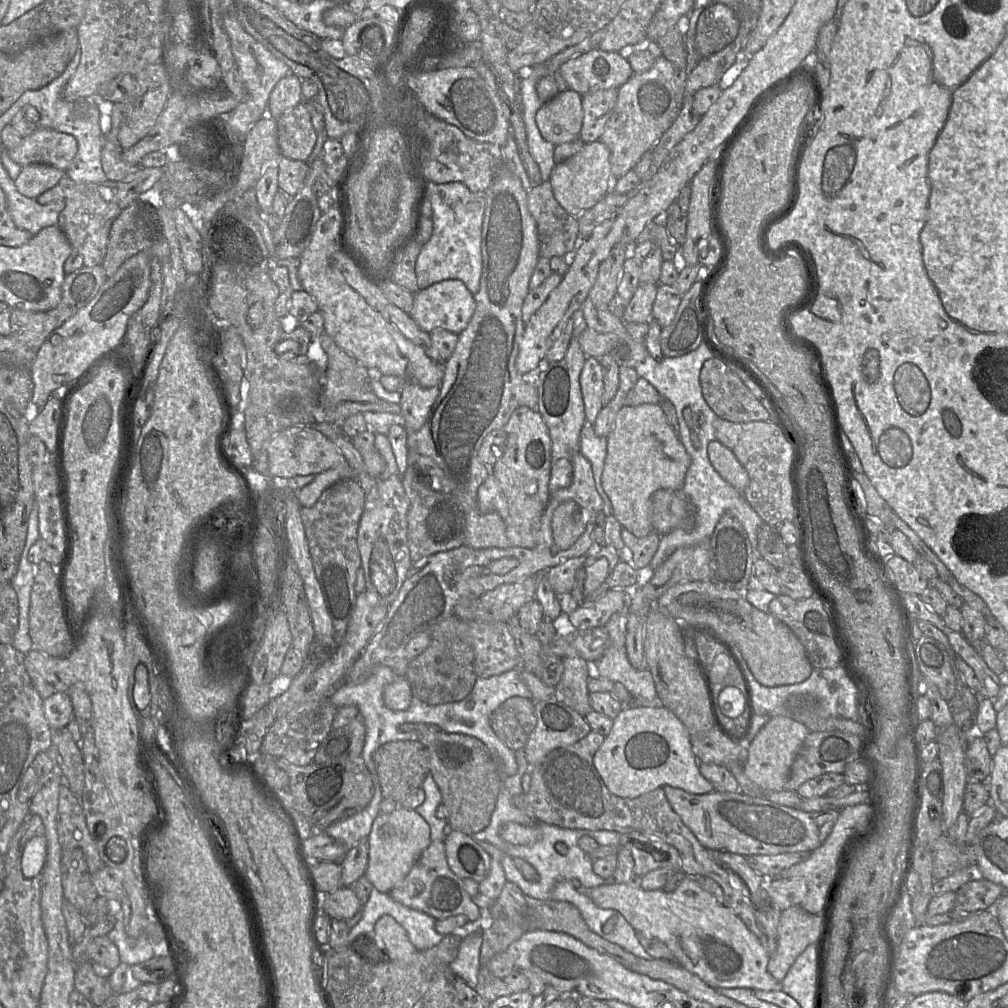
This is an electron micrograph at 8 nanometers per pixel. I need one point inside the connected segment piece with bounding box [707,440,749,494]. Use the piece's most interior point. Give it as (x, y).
(724, 461)

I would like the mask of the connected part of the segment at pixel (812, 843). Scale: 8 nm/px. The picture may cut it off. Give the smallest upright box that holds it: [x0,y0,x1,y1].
[662,786,839,857]

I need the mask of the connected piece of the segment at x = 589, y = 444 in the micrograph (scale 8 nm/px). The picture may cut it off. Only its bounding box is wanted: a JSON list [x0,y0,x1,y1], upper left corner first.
[579,424,612,516]

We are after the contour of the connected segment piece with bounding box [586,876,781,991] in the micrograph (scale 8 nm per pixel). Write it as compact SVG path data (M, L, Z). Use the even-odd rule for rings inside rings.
M686 876L673 892L643 890L637 879L626 884L602 884L587 889L586 894L598 907L620 912L642 936L666 944L676 962L714 989L781 989L781 982L767 970L770 955L758 938L730 908L719 904L693 877Z

